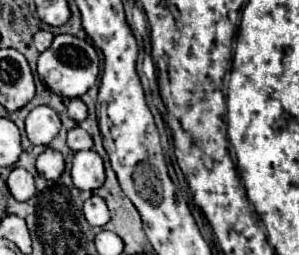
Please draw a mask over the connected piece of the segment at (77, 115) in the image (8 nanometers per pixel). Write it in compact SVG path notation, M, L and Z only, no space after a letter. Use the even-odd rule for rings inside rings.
M73 98L73 100L69 102L69 106L67 106L67 114L69 114L69 118L73 118L75 122L83 122L83 120L87 118L87 106L85 106L85 102L83 102L81 98Z

